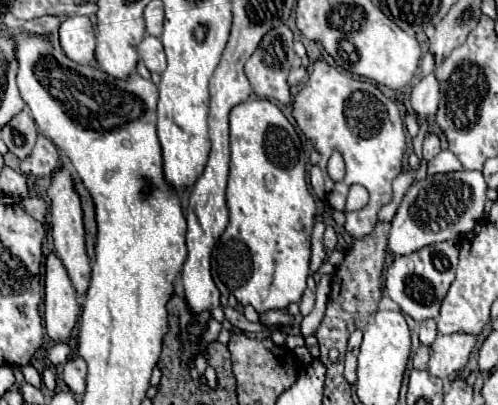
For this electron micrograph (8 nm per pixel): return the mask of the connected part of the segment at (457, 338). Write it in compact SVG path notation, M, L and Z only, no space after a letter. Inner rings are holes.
M468 333L438 335L436 341L430 345L428 371L440 379L446 379L446 377L458 373L468 363L468 357L470 357L470 351L474 349L474 345L476 345L476 335L468 335Z

